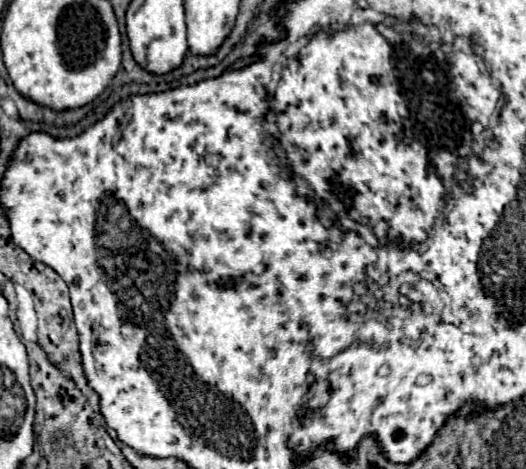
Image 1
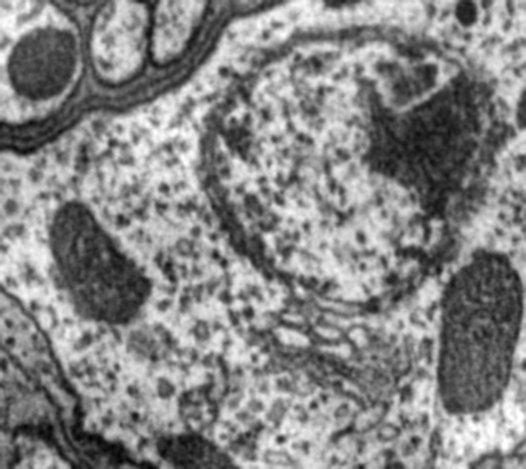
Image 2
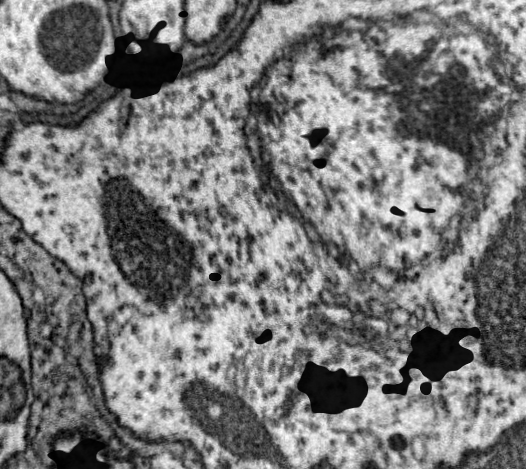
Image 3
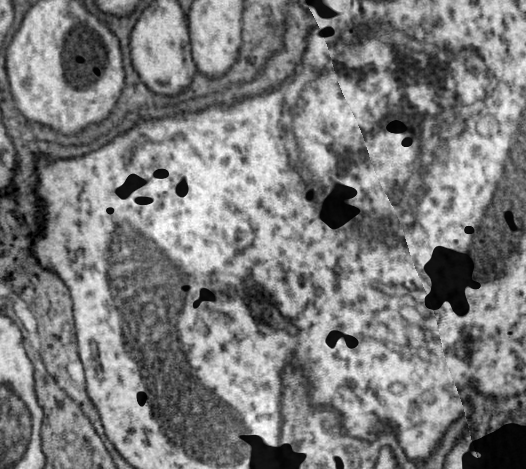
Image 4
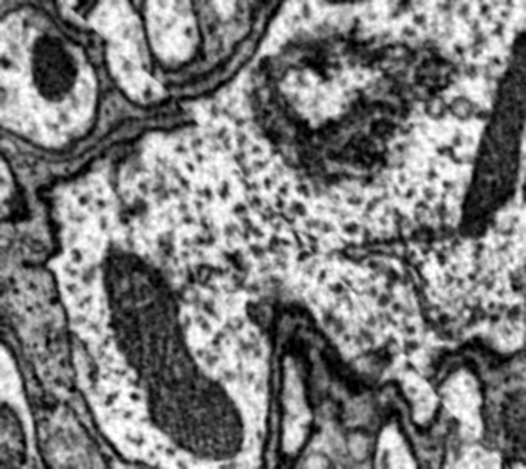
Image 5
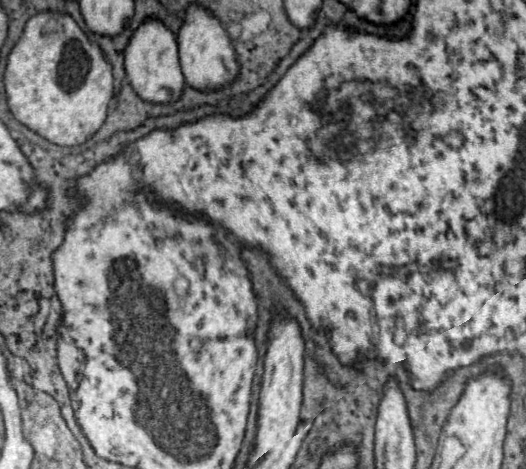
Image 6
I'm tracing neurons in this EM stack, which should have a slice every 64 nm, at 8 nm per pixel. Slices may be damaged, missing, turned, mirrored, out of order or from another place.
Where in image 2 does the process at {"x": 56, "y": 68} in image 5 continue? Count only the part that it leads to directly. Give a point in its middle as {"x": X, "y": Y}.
{"x": 19, "y": 67}

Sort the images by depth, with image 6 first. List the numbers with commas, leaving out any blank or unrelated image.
6, 5, 4, 1, 3, 2

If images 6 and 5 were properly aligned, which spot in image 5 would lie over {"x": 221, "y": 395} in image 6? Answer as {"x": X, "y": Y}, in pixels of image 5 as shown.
{"x": 234, "y": 391}

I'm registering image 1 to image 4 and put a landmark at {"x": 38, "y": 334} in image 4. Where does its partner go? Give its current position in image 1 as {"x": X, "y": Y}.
{"x": 31, "y": 320}

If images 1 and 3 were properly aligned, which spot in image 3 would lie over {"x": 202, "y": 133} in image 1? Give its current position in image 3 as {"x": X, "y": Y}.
{"x": 208, "y": 134}

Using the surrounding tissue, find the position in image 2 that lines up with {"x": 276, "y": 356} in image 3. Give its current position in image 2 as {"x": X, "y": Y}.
{"x": 241, "y": 387}

